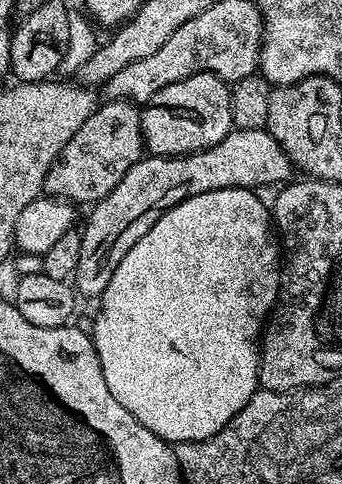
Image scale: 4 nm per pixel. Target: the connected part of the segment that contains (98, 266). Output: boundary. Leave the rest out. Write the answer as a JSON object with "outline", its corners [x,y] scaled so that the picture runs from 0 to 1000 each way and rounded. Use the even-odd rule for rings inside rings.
{"outline":[[[775,264],[678,267],[658,289],[623,298],[623,306],[520,326],[409,326],[401,339],[389,339],[389,347],[377,347],[377,355],[365,355],[365,364],[354,364],[354,380],[342,380],[319,405],[263,428],[254,469],[237,475],[237,537],[225,537],[216,597],[240,614],[243,607],[278,618],[298,612],[319,579],[330,579],[330,562],[342,562],[342,545],[365,537],[365,521],[377,521],[377,512],[389,512],[389,504],[401,504],[401,496],[412,496],[412,488],[424,488],[424,479],[459,463],[482,436],[529,421],[544,409],[646,388],[746,393],[757,384],[813,386],[854,374],[854,368],[857,341],[845,322]]]}

